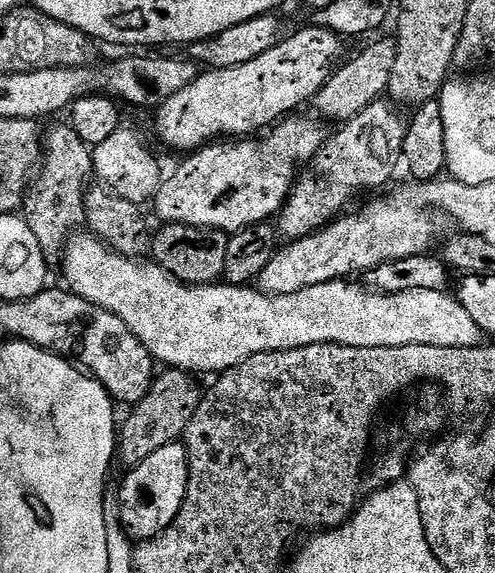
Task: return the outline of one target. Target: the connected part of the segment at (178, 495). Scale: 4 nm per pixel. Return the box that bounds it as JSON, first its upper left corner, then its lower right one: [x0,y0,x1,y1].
[116,441,190,542]

